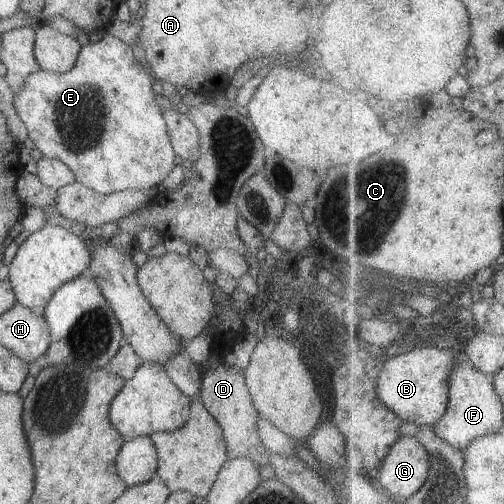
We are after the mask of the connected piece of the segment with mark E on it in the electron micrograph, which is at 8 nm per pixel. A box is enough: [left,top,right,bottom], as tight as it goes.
[12,30,174,195]

